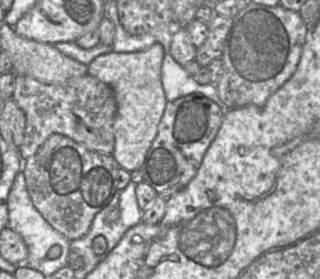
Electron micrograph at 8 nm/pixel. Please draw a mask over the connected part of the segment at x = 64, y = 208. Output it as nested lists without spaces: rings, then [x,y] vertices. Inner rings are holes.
[[[60,134],[49,136],[32,157],[23,161],[26,188],[35,209],[69,241],[85,236],[95,215],[114,197],[118,170],[112,155],[90,150]]]

